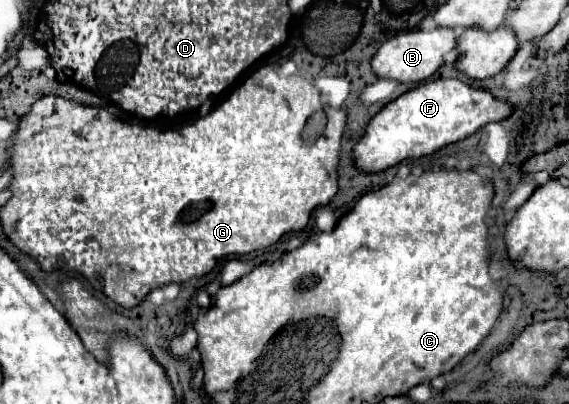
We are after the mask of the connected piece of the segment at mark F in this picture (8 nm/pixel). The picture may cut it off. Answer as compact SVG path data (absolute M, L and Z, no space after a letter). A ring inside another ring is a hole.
M436 79L436 81L426 81L422 85L418 85L416 89L406 91L404 95L400 95L396 101L390 101L366 127L364 137L356 143L354 147L354 161L360 169L364 171L384 171L404 159L414 159L414 157L422 157L428 153L438 151L440 147L448 145L448 143L456 143L462 141L466 137L470 137L472 133L476 133L482 125L492 123L492 121L502 121L506 117L510 117L514 111L514 105L500 101L498 97L494 97L488 89L478 89L474 85L464 83L462 79Z

